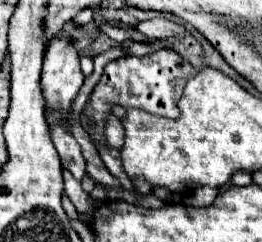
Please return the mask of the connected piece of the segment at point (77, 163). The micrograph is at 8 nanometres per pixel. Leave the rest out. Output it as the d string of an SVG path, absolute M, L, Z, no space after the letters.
M63 126L51 128L51 140L59 152L63 168L67 168L77 180L81 180L85 176L85 160L81 156L81 148L77 140Z

